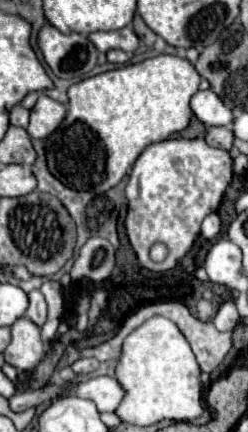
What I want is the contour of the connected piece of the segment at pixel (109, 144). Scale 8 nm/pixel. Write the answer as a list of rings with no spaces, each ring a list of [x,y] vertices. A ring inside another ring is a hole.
[[[157,55],[141,63],[123,65],[71,85],[67,91],[69,111],[61,125],[61,133],[57,129],[49,139],[45,139],[49,171],[71,189],[95,193],[109,191],[127,175],[127,171],[133,167],[133,163],[149,143],[165,141],[175,133],[181,133],[189,125],[193,117],[189,103],[191,97],[199,91],[199,83],[201,77],[187,59],[177,55]]]

